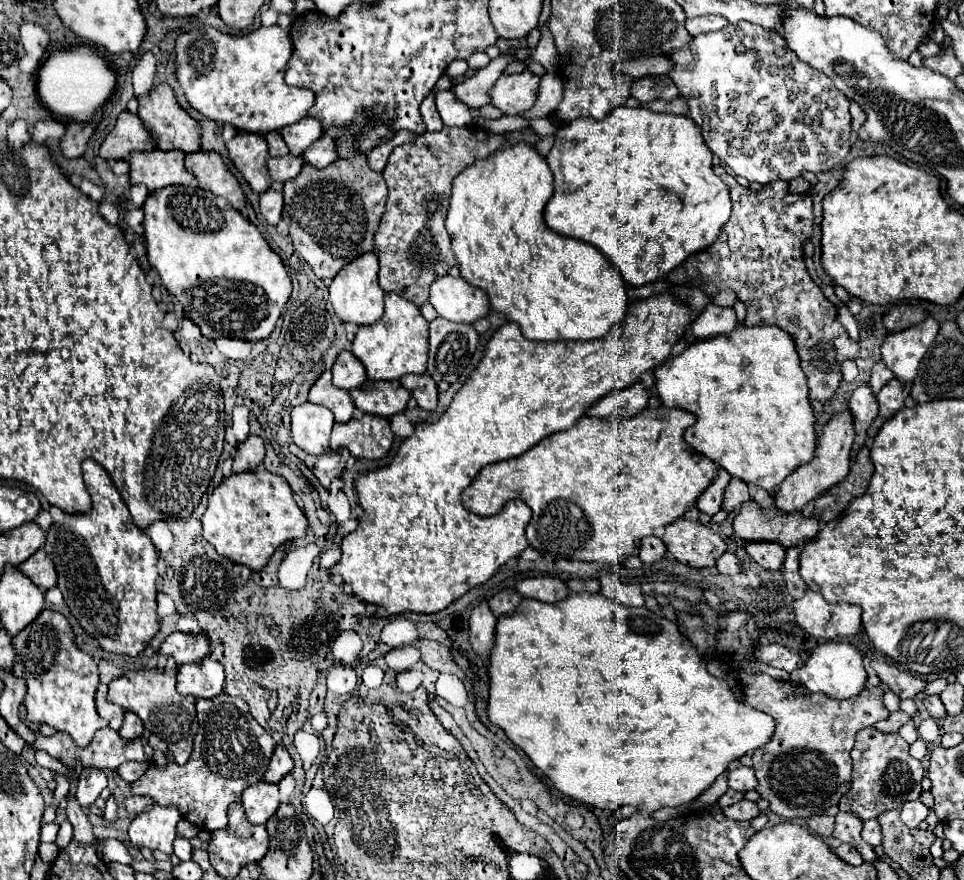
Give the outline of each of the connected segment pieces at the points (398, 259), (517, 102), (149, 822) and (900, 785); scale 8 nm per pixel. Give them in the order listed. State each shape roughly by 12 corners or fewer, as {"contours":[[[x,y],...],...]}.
{"contours":[[[444,127],[394,147],[374,237],[386,293],[422,305],[456,265],[454,177],[506,139]],[[502,75],[490,91],[506,115],[528,111],[538,97],[540,75]],[[152,805],[130,823],[130,843],[172,853],[176,807]],[[900,733],[856,735],[840,811],[876,819],[920,797],[922,761]]]}

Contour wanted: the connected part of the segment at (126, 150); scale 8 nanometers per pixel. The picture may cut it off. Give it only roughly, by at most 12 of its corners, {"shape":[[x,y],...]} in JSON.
{"shape":[[118,115],[116,127],[100,145],[108,161],[128,159],[132,151],[154,151],[156,141],[140,117]]}

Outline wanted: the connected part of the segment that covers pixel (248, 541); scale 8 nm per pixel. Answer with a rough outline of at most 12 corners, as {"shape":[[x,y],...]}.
{"shape":[[258,467],[210,495],[220,555],[262,571],[308,527],[286,479]]}

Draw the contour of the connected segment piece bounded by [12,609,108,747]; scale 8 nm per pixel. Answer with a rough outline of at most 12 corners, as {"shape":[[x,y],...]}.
{"shape":[[44,609],[14,637],[30,721],[84,747],[98,665],[62,613]]}

